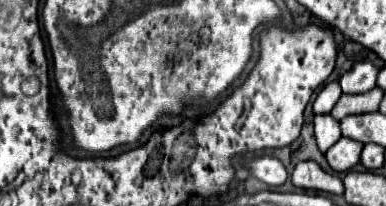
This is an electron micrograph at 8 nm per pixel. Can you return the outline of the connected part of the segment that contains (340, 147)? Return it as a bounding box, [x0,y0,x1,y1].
[327,138,363,172]

